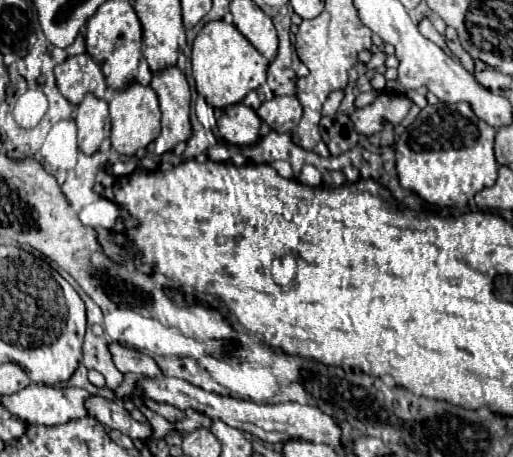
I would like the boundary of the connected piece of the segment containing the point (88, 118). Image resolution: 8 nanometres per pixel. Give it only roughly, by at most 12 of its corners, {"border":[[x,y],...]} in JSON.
{"border":[[92,94],[76,106],[78,148],[92,154],[110,136],[108,104]]}

